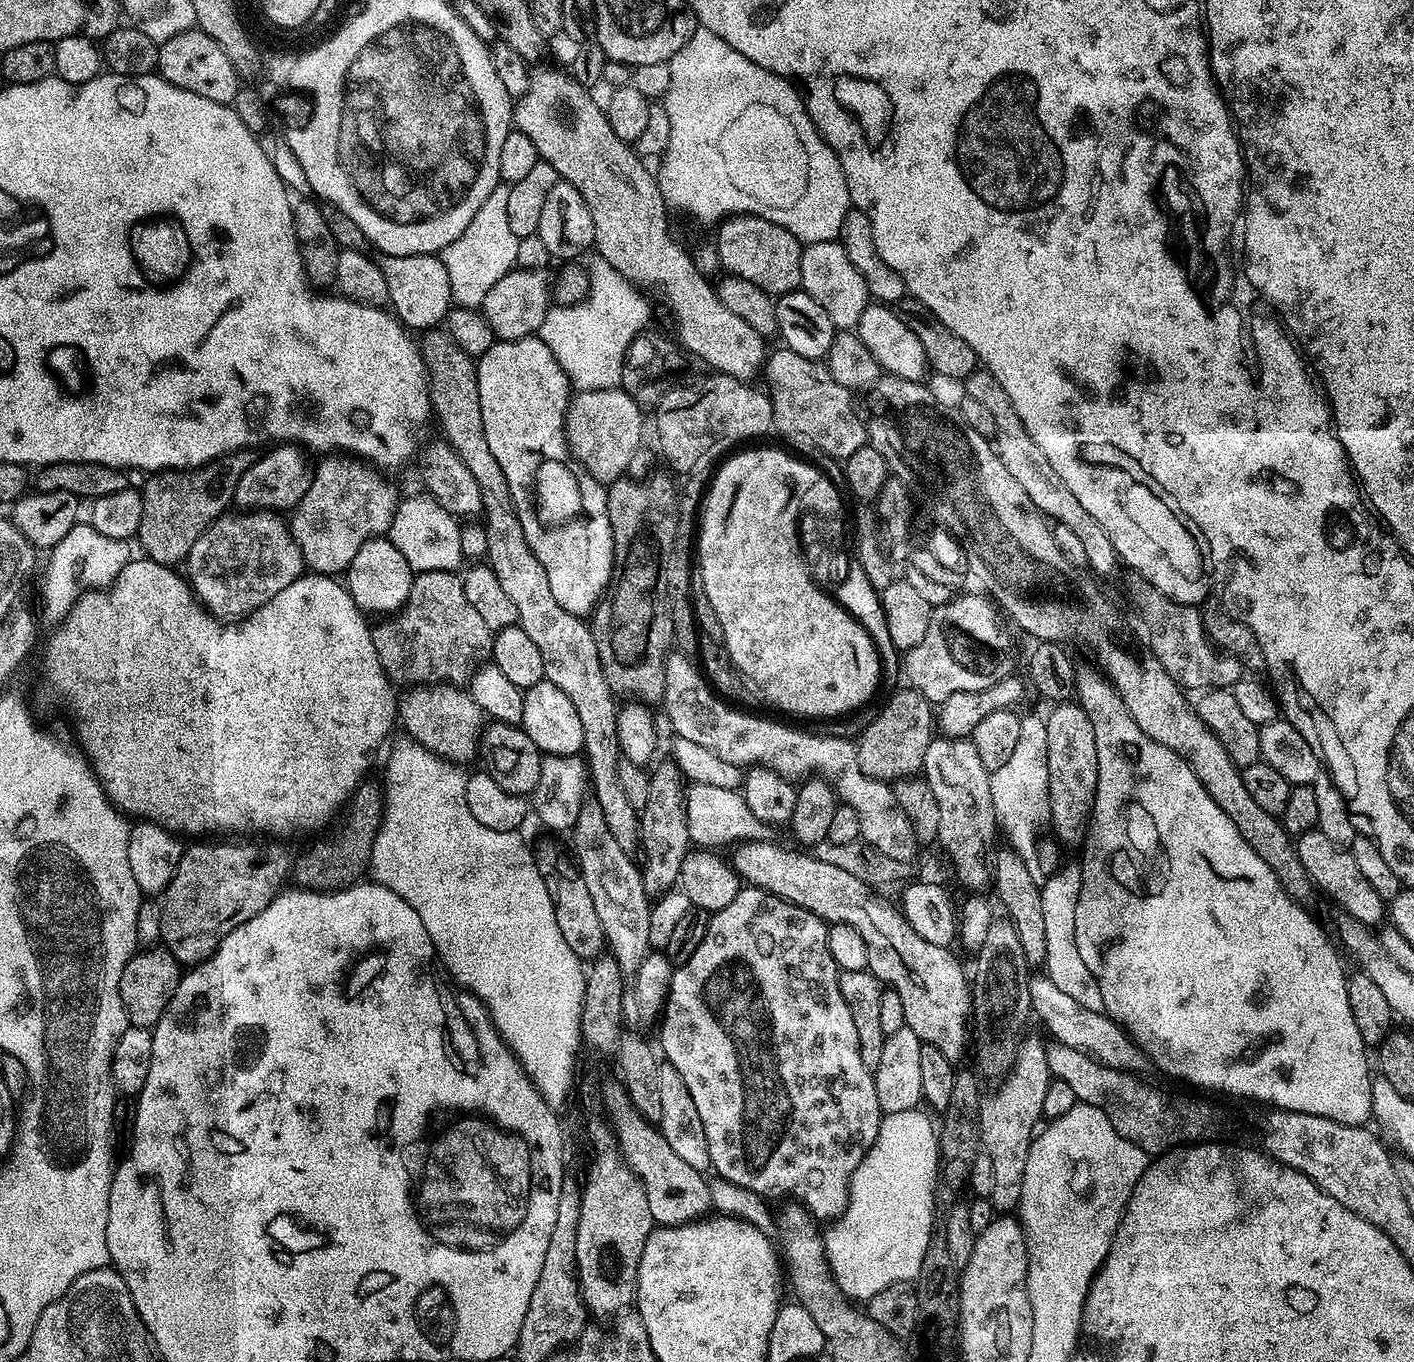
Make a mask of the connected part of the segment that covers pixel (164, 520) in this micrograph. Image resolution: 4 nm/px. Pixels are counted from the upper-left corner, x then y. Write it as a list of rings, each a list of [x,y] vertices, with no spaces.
[[[255,451],[229,452],[197,468],[169,468],[151,473],[142,485],[144,501],[138,541],[144,547],[143,555],[159,564],[183,565],[194,542],[233,507],[238,481],[258,458],[252,452]]]

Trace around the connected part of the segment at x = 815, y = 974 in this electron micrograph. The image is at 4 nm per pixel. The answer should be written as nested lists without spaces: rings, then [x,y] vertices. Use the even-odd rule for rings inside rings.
[[[744,886],[730,906],[722,906],[722,910],[709,915],[706,938],[702,938],[698,950],[690,954],[688,961],[673,971],[668,1000],[664,1004],[662,1023],[659,1025],[660,1040],[664,1043],[663,1059],[674,1066],[678,1074],[682,1074],[686,1090],[690,1090],[690,1098],[694,1098],[694,1106],[706,1130],[706,1142],[710,1146],[715,1175],[756,1191],[761,1198],[772,1196],[775,1192],[790,1192],[794,1195],[791,1197],[803,1204],[820,1222],[830,1222],[843,1212],[848,1202],[848,1181],[874,1144],[882,1119],[878,1094],[874,1090],[874,1072],[864,1065],[862,1054],[858,1054],[858,1034],[854,1030],[850,1006],[846,1006],[840,993],[840,974],[834,954],[830,954],[828,924],[821,916],[815,916],[810,910],[796,904],[789,904],[787,900],[779,900],[774,894],[763,892],[760,888]]]

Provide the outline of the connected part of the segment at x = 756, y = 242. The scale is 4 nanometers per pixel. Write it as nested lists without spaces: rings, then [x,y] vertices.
[[[733,216],[725,219],[717,228],[720,229],[716,232],[714,247],[720,267],[727,275],[754,282],[754,286],[766,290],[773,298],[800,288],[804,248],[800,240],[790,234],[790,230],[757,216]]]

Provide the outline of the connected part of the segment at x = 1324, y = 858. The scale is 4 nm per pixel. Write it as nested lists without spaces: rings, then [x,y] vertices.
[[[1317,827],[1295,837],[1294,843],[1298,858],[1302,858],[1302,866],[1306,866],[1309,880],[1341,908],[1341,913],[1361,920],[1369,926],[1381,923],[1380,918],[1386,914],[1386,901],[1374,891],[1374,886],[1370,886],[1370,882],[1366,882],[1366,877],[1358,870],[1347,847],[1330,842],[1330,838],[1326,838],[1326,834],[1322,834]]]

